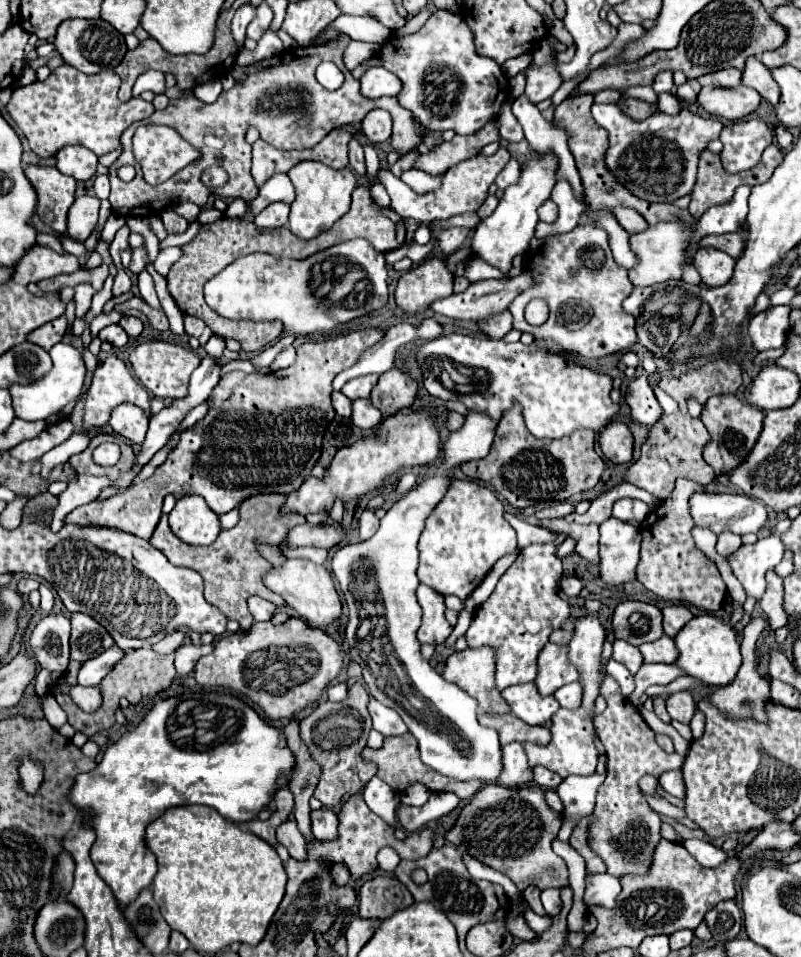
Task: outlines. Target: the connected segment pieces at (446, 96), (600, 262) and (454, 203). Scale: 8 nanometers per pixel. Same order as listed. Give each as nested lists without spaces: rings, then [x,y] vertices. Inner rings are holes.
[[[436,10],[430,20],[414,34],[392,36],[370,60],[364,64],[388,68],[402,80],[402,90],[396,96],[398,102],[412,112],[412,116],[426,128],[426,130],[454,130],[456,134],[474,134],[482,128],[488,120],[496,118],[502,106],[502,96],[508,96],[508,80],[500,66],[484,56],[478,56],[474,48],[474,34],[466,20],[460,14],[452,14],[446,10]]]
[[[580,224],[576,226],[574,230],[566,232],[566,234],[552,234],[552,236],[546,236],[542,240],[534,238],[530,240],[530,248],[526,252],[526,266],[524,270],[530,272],[534,284],[524,290],[520,296],[516,296],[510,304],[510,312],[514,316],[514,328],[520,330],[520,332],[530,332],[534,334],[534,338],[552,338],[554,342],[558,342],[560,346],[564,346],[566,352],[580,352],[584,358],[604,358],[608,354],[616,354],[616,352],[626,352],[630,350],[634,344],[636,344],[636,324],[634,324],[634,316],[630,316],[624,308],[622,308],[622,302],[626,296],[630,296],[630,290],[634,290],[634,286],[630,284],[628,280],[628,272],[618,266],[612,258],[612,252],[610,252],[610,244],[608,244],[608,236],[606,232],[602,232],[602,228],[594,226],[594,224]],[[532,298],[542,298],[548,302],[550,306],[550,318],[546,320],[546,324],[542,326],[530,326],[526,320],[524,320],[524,308],[526,304],[532,300]],[[570,298],[576,298],[576,300],[586,300],[592,304],[592,318],[590,322],[582,328],[582,330],[558,330],[558,324],[556,324],[556,310],[562,302],[570,300]]]
[[[500,148],[492,156],[478,154],[466,162],[460,162],[454,168],[450,168],[446,172],[446,176],[442,178],[442,186],[438,190],[432,190],[426,194],[416,194],[408,184],[404,184],[400,178],[396,178],[390,170],[380,170],[378,180],[386,186],[390,198],[392,198],[390,208],[394,212],[398,212],[402,218],[414,218],[418,222],[428,224],[432,220],[448,220],[448,218],[464,214],[464,212],[476,212],[482,206],[482,202],[486,200],[490,184],[502,172],[502,168],[506,166],[508,160],[510,160],[510,152],[506,148]]]

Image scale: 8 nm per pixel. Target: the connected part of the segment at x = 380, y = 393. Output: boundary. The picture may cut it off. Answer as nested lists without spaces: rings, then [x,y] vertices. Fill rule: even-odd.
[[[392,368],[390,372],[384,372],[378,380],[378,384],[372,390],[372,404],[384,414],[394,416],[404,408],[410,408],[416,400],[418,384],[414,378],[410,378],[404,372],[398,372]]]

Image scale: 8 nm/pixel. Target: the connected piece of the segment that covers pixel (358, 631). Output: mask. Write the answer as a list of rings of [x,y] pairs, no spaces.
[[[468,412],[464,424],[460,430],[450,432],[448,440],[442,446],[442,464],[426,476],[418,486],[414,486],[404,498],[400,498],[380,520],[378,532],[360,544],[348,544],[338,548],[338,552],[332,558],[332,572],[344,592],[346,604],[348,604],[348,626],[346,626],[346,638],[350,644],[352,658],[360,664],[364,682],[368,686],[368,692],[372,698],[380,700],[384,706],[396,710],[402,720],[408,724],[410,734],[418,740],[422,762],[436,772],[456,778],[456,780],[482,780],[486,784],[498,782],[498,776],[502,774],[502,746],[498,740],[498,732],[494,728],[486,728],[478,722],[478,702],[470,698],[462,688],[456,684],[446,682],[426,658],[420,654],[420,644],[416,638],[418,624],[420,624],[420,604],[416,602],[416,588],[418,588],[418,538],[424,528],[424,520],[430,516],[432,508],[442,500],[442,496],[448,492],[450,480],[454,478],[454,468],[458,468],[462,462],[480,460],[488,456],[494,432],[498,422],[492,420],[486,412]]]

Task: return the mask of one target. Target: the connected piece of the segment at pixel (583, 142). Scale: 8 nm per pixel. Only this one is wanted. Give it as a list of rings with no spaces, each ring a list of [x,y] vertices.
[[[584,94],[584,96],[574,96],[574,98],[566,98],[558,108],[556,108],[556,120],[570,132],[570,152],[576,160],[576,168],[580,172],[580,180],[582,180],[582,198],[586,200],[586,206],[594,212],[594,210],[602,210],[602,208],[616,208],[616,206],[626,206],[632,210],[638,210],[638,214],[642,214],[648,224],[658,224],[658,222],[668,222],[668,220],[684,220],[684,222],[692,222],[694,218],[690,216],[688,210],[680,210],[674,204],[650,204],[646,200],[636,198],[632,192],[628,192],[626,188],[622,188],[622,184],[618,184],[618,180],[614,180],[614,176],[610,176],[604,156],[606,156],[606,148],[608,148],[608,132],[604,128],[600,128],[592,114],[590,114],[590,106],[592,106],[592,94]]]

